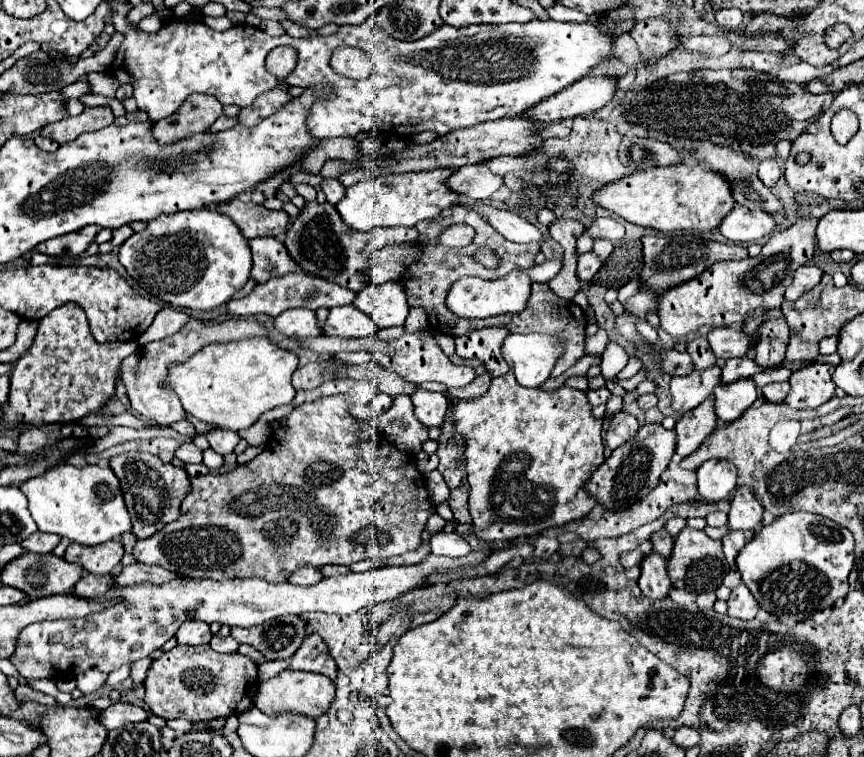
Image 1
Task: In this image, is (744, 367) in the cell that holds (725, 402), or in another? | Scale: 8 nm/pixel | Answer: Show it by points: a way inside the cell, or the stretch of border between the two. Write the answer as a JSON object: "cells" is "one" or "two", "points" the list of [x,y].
{"cells":"two","points":[[721,382],[725,384],[734,383],[734,381],[739,381],[740,379],[752,378]]}

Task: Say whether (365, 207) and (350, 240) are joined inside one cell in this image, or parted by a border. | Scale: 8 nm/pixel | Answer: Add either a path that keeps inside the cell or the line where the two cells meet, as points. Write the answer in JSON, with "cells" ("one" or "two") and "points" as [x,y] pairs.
{"cells":"two","points":[[334,205],[345,226],[356,231],[368,232],[377,228],[415,227]]}

